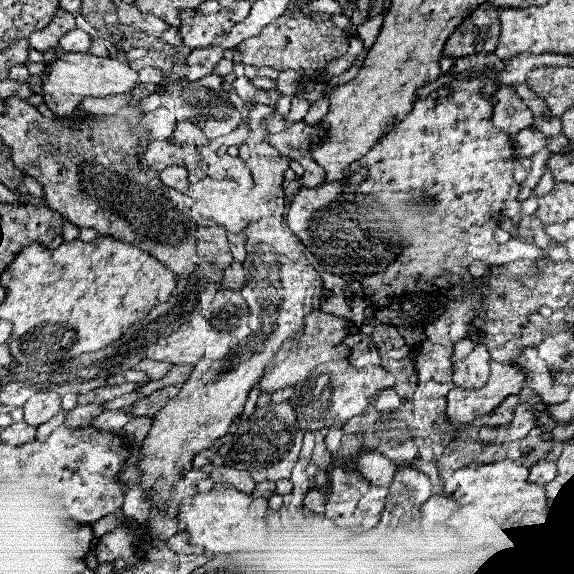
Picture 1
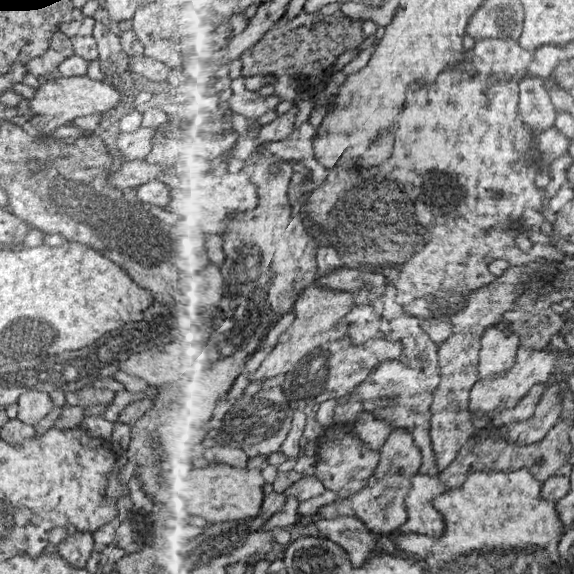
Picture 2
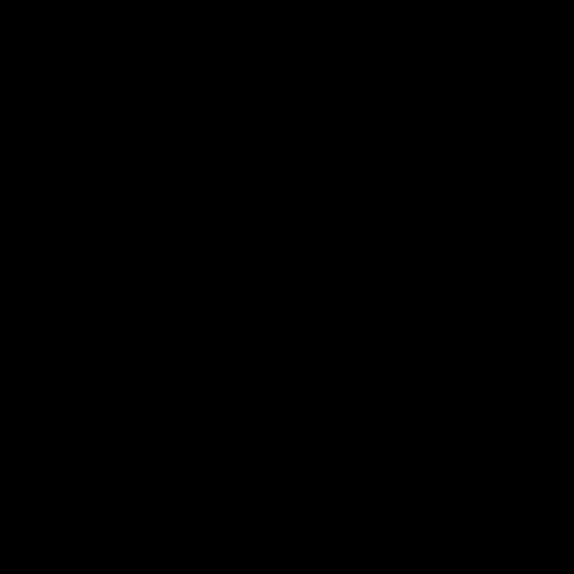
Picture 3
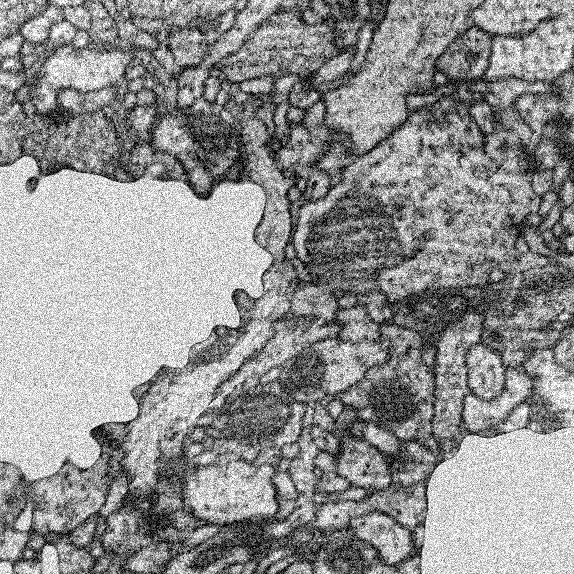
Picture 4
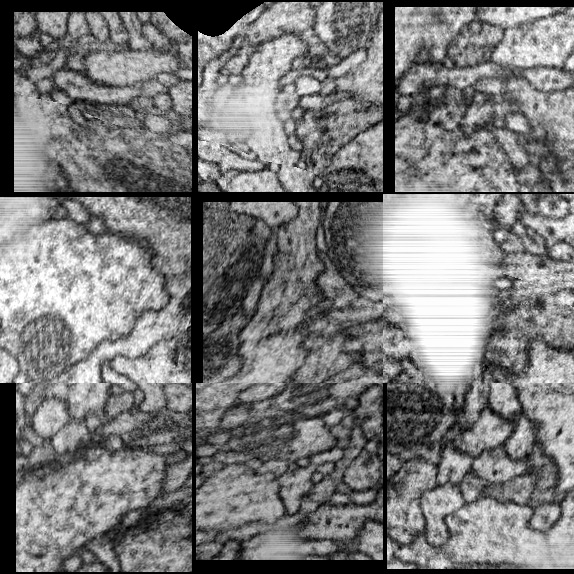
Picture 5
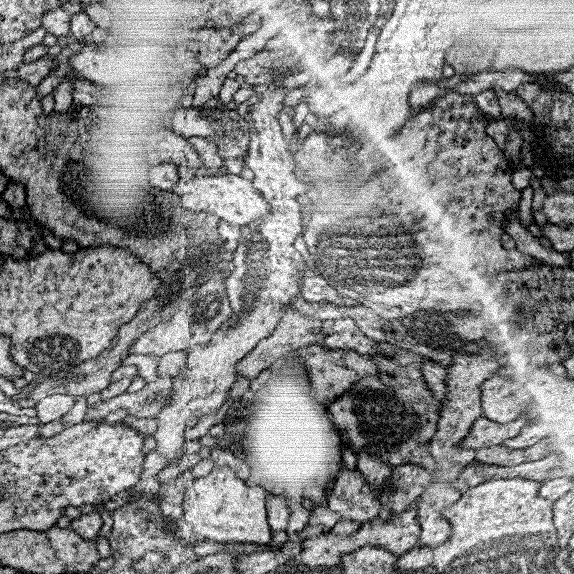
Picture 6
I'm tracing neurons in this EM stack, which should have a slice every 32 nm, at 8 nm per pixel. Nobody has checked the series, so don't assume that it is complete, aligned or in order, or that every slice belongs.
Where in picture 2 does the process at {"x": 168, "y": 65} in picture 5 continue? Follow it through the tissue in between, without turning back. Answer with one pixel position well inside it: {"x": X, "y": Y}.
{"x": 59, "y": 102}

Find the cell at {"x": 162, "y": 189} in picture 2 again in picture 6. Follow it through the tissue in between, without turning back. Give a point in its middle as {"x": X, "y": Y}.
{"x": 165, "y": 177}

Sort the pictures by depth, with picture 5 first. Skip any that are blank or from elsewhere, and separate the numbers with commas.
5, 6, 4, 1, 2

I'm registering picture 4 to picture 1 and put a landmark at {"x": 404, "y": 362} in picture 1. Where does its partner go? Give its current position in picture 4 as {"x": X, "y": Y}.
{"x": 420, "y": 364}

